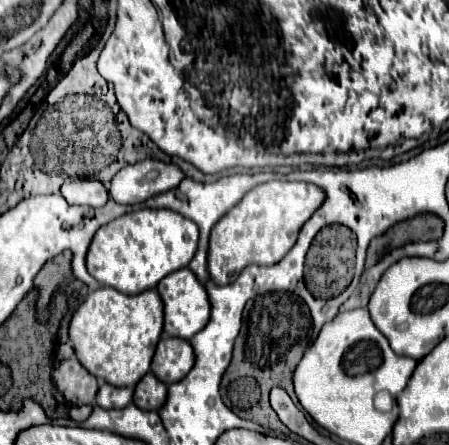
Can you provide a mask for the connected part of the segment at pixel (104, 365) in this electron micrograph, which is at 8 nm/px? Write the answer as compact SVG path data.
M114 288L90 292L78 306L70 322L70 340L82 366L96 378L114 386L136 386L150 364L164 328L162 298L158 290L146 290L136 296L122 294Z

